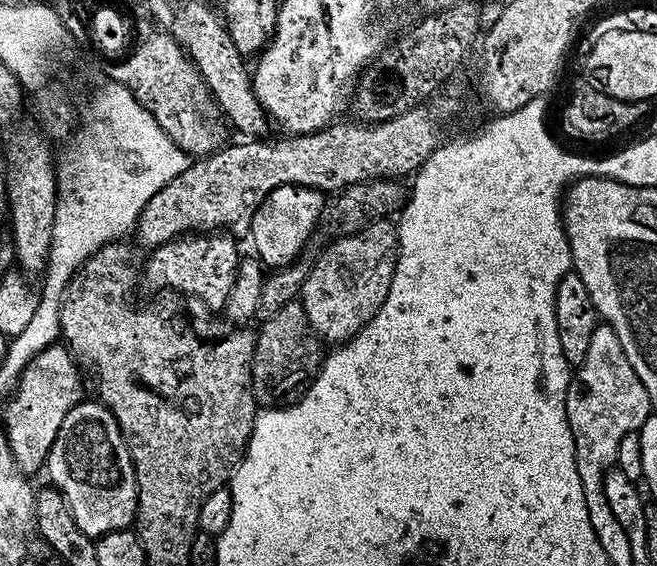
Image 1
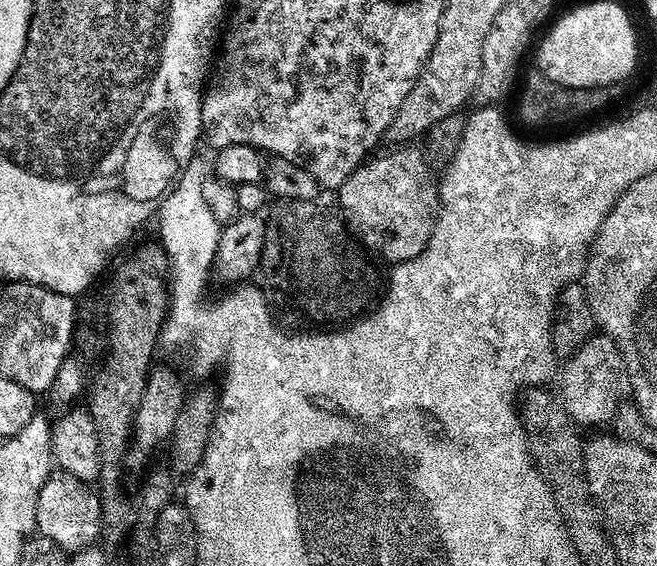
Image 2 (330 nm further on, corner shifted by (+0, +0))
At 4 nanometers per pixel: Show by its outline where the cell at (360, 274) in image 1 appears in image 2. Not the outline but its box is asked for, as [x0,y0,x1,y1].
[338,146,440,266]

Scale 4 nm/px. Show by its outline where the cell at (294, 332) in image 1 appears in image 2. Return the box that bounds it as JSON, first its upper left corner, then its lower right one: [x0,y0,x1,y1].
[258,200,382,330]

